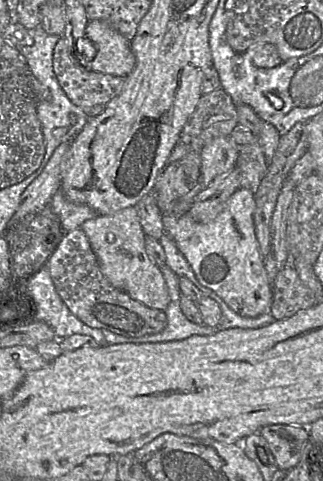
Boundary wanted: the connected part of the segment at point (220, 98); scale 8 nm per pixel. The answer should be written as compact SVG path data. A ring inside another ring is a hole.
M219 87L200 97L183 127L180 141L199 152L211 140L229 137L237 125L236 105Z

